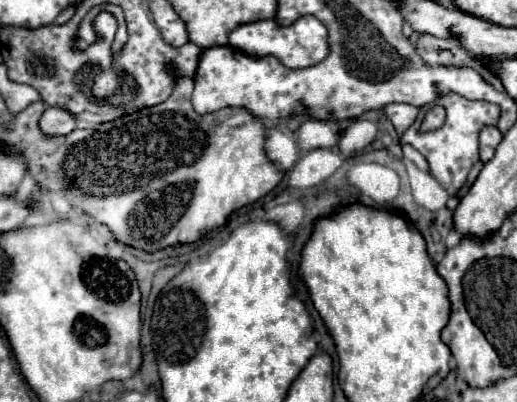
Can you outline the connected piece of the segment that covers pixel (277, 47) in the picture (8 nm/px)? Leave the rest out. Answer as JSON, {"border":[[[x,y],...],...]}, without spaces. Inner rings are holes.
{"border":[[[303,16],[291,26],[279,26],[277,20],[259,20],[253,24],[243,24],[229,34],[229,44],[247,56],[263,58],[275,56],[287,68],[305,68],[323,60],[329,52],[327,44],[327,28],[315,16]]]}

